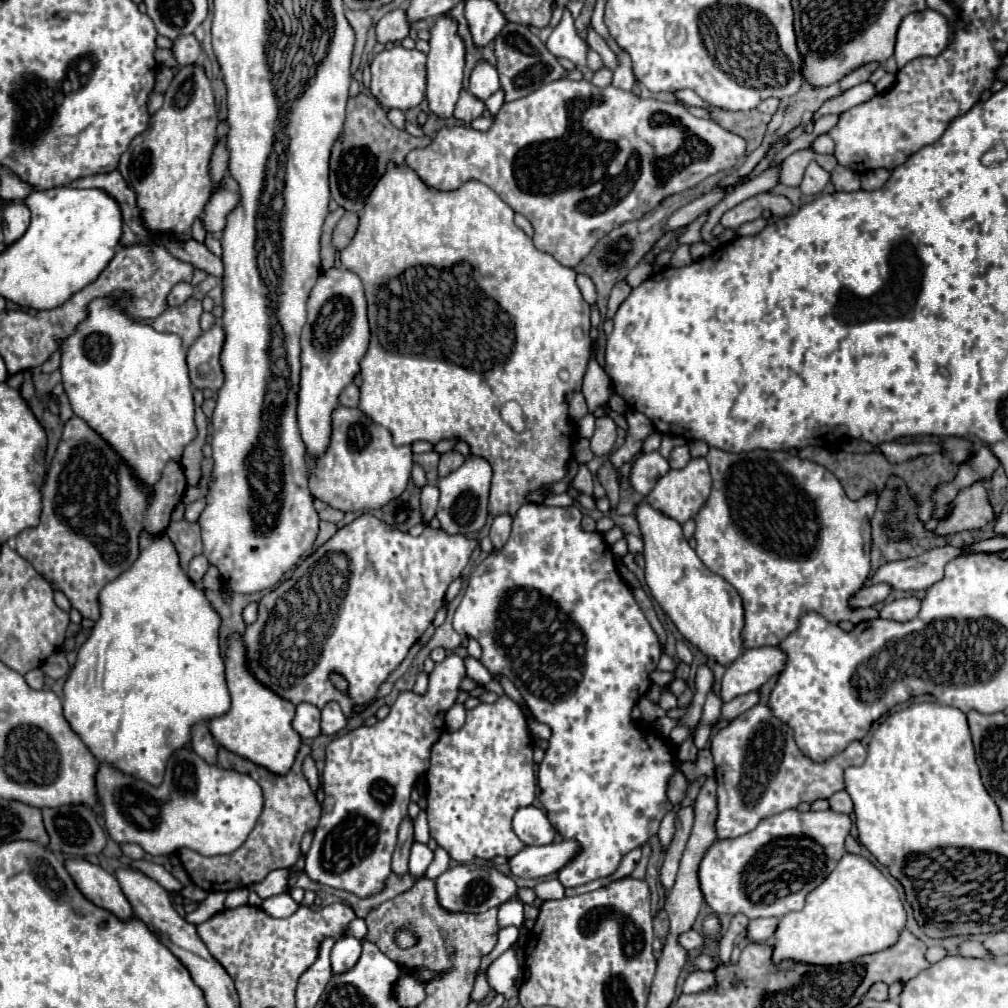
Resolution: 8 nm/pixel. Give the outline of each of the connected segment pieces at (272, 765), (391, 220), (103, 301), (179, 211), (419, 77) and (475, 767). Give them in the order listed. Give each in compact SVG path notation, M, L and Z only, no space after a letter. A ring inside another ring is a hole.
M234 633L226 641L226 681L230 691L230 709L228 713L210 719L208 729L216 743L230 749L232 753L266 767L268 771L276 775L284 775L296 757L296 751L302 743L300 735L292 729L292 717L296 707L290 701L284 701L280 695L272 693L266 685L260 685L256 677L252 677L252 671L248 669L246 661L246 649L244 639Z
M388 161L386 171L380 175L380 181L376 181L376 189L372 189L372 197L364 201L364 213L358 219L356 235L342 249L340 261L344 269L350 269L362 279L368 301L372 339L366 355L360 361L362 385L358 405L364 415L368 415L374 423L386 427L392 433L396 445L410 445L414 441L430 441L436 445L440 439L452 437L466 441L472 449L472 455L484 457L494 469L488 503L490 515L516 515L516 511L526 503L528 493L558 483L566 475L568 461L572 459L572 445L576 439L574 423L568 417L566 395L582 389L582 377L590 359L590 307L582 299L582 293L576 285L576 271L560 265L550 253L538 251L532 245L532 239L514 225L514 211L490 187L472 179L454 191L432 189L430 185L424 185L418 173L408 169L404 163L396 165L394 161ZM506 401L516 401L518 405L522 405L526 421L526 429L522 433L516 433L500 419L500 407Z
M112 293L88 303L88 317L72 335L60 339L58 347L62 351L62 385L72 411L114 447L146 485L154 485L164 465L170 459L180 459L184 447L196 437L192 383L188 379L186 351L180 337L140 323L128 313L128 295Z
M196 63L176 71L164 93L164 105L152 115L150 127L132 139L130 155L124 155L118 171L136 191L140 217L152 233L190 237L194 219L204 211L212 195L208 163L216 145L216 107L212 83Z
M402 45L384 49L370 63L370 71L372 71L370 91L382 107L406 111L422 103L426 95L426 55L420 53L418 49L404 49Z
M502 695L498 697L494 703L478 703L474 709L466 711L466 723L462 729L454 731L454 733L442 733L442 737L434 743L432 747L432 757L430 757L430 769L426 773L428 779L428 823L430 823L430 835L436 839L436 843L448 851L448 855L458 861L458 863L468 863L472 859L494 859L494 857L514 857L520 849L524 849L526 845L516 837L516 833L512 831L512 821L510 817L514 817L514 811L518 807L526 807L532 805L534 797L536 797L536 773L534 773L534 761L532 761L532 735L526 723L524 713L520 711L520 707L508 697Z

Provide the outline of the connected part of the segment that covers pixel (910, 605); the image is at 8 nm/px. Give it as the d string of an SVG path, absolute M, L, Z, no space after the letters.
M904 597L904 599L884 605L884 609L880 611L880 617L904 623L904 621L914 619L918 615L918 611L920 611L920 601L916 597Z

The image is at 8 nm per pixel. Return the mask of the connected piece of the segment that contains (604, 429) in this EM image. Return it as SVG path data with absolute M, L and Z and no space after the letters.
M608 415L596 419L596 431L590 439L590 447L594 455L608 455L612 451L616 441L616 429L618 429L616 423Z

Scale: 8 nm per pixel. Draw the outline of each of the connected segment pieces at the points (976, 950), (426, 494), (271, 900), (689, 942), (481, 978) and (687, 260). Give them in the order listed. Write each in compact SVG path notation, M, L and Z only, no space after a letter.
M962 941L958 945L958 955L962 957L990 957L990 953L982 947L980 941Z
M424 485L420 497L420 511L424 525L428 525L430 519L436 515L436 505L438 505L438 489L434 485Z
M280 893L280 895L272 895L268 899L264 899L262 909L272 915L272 917L290 917L300 905L288 895L288 893Z
M688 931L688 933L680 933L678 943L686 949L686 951L698 951L698 947L702 945L702 937L696 931Z
M480 971L476 975L476 981L474 981L474 991L472 991L472 1001L480 1001L484 999L488 993L488 979L486 979L486 971Z
M680 245L672 255L672 265L674 267L684 267L684 265L690 265L690 263L692 263L690 245Z

